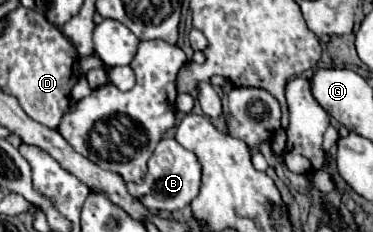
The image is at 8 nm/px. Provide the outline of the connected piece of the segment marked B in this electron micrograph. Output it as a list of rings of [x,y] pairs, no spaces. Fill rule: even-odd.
[[[165,137],[159,141],[157,149],[147,161],[147,173],[141,183],[128,182],[127,189],[131,195],[135,195],[145,207],[151,211],[177,211],[189,205],[197,193],[199,193],[199,183],[201,183],[201,171],[199,171],[199,161],[191,151],[181,147],[175,139]]]

